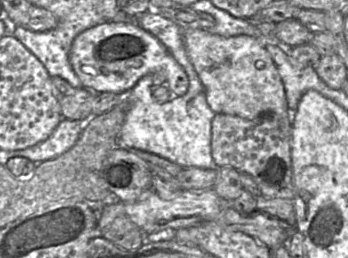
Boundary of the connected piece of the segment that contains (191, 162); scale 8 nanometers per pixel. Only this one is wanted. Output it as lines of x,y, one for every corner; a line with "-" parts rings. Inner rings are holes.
181,49
173,52
188,75
188,91
181,97
173,97
166,103
158,103
152,97
152,75
143,76
135,86
127,92
127,102
124,103
125,119
119,133
119,142
125,148
141,150
165,158
182,168
197,167
202,169
217,168
211,155
211,122
215,113
206,101
204,87
190,60
187,61

